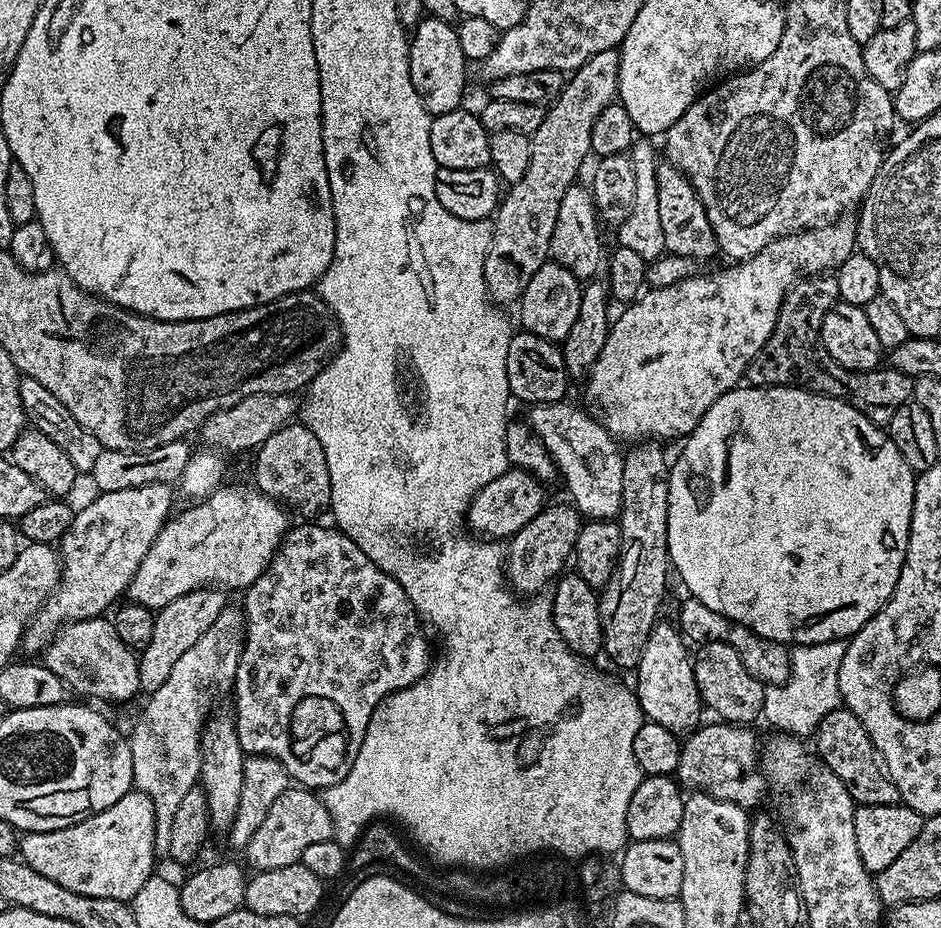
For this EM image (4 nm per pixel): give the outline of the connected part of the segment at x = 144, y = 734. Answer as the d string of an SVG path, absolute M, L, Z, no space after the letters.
M225 606L222 614L214 618L210 630L174 662L166 682L147 697L148 705L140 721L130 731L135 791L149 800L156 819L157 849L170 846L170 826L174 814L186 790L197 787L200 779L200 734L209 719L208 696L204 692L216 692L233 683L244 649L243 607Z

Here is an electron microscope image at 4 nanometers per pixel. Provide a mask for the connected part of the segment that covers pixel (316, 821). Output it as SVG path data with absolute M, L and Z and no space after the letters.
M289 786L285 792L278 794L274 806L270 806L266 813L262 826L254 830L254 838L250 838L246 855L256 872L278 870L282 866L300 863L302 853L309 846L331 839L333 839L332 819L323 799L315 791L303 786Z

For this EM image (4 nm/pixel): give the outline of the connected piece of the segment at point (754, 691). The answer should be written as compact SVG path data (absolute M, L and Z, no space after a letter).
M710 642L699 645L695 649L692 662L694 678L700 691L700 698L705 709L717 712L721 721L741 726L755 725L755 720L759 721L764 715L764 689L765 685L750 670L746 670L746 665L742 663L742 658L738 658L738 650L734 646L726 646L726 642Z

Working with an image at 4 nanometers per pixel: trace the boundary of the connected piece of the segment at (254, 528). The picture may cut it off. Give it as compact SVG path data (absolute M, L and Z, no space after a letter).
M221 486L191 506L193 508L188 508L185 512L177 511L166 521L158 538L154 538L150 550L146 550L146 558L142 558L142 566L138 566L126 593L131 603L159 610L174 602L174 598L182 598L182 594L199 592L209 586L219 586L224 590L249 588L268 569L268 563L274 558L290 527L285 505L279 500L272 500L264 492L257 492L252 486Z

